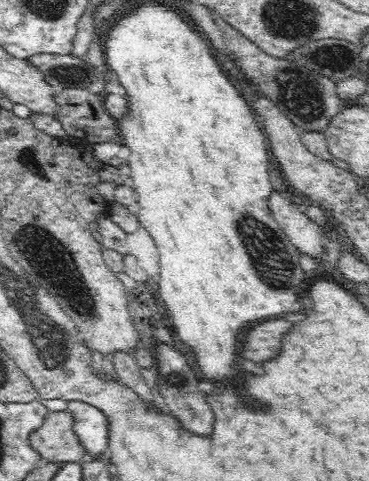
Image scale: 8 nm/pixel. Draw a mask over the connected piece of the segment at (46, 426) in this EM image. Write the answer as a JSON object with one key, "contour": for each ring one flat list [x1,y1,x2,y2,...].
{"contour":[[70,410,47,411,44,423,30,434,29,444,43,462,78,462,86,450,73,430]]}

